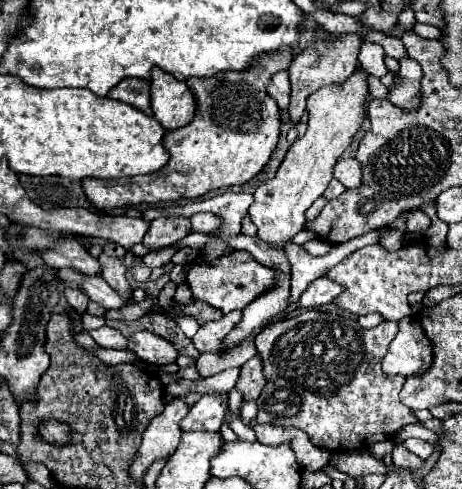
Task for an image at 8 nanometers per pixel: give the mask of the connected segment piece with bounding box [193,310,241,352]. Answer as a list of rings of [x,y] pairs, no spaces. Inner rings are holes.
[[[233,310],[229,314],[223,314],[219,322],[205,322],[205,326],[201,326],[193,338],[195,348],[199,352],[219,352],[223,336],[227,336],[239,320],[241,310]]]

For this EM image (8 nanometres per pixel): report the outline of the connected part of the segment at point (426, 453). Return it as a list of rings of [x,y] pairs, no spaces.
[[[409,438],[403,442],[407,446],[407,450],[411,450],[413,454],[417,454],[419,458],[427,460],[433,452],[433,444],[431,442],[425,442],[425,440],[417,440],[417,438]]]

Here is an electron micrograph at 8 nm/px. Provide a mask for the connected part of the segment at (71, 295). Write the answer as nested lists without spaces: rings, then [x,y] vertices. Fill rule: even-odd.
[[[65,286],[65,298],[75,308],[77,314],[83,314],[89,304],[89,296],[85,296],[85,292],[81,290],[73,290],[73,286]]]

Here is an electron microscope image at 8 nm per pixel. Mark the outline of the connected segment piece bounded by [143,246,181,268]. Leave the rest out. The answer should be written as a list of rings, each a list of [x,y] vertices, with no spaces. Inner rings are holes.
[[[167,246],[167,248],[159,248],[159,250],[153,250],[149,254],[143,256],[143,262],[145,266],[149,268],[157,268],[157,266],[165,266],[181,248],[175,248],[175,246]]]

